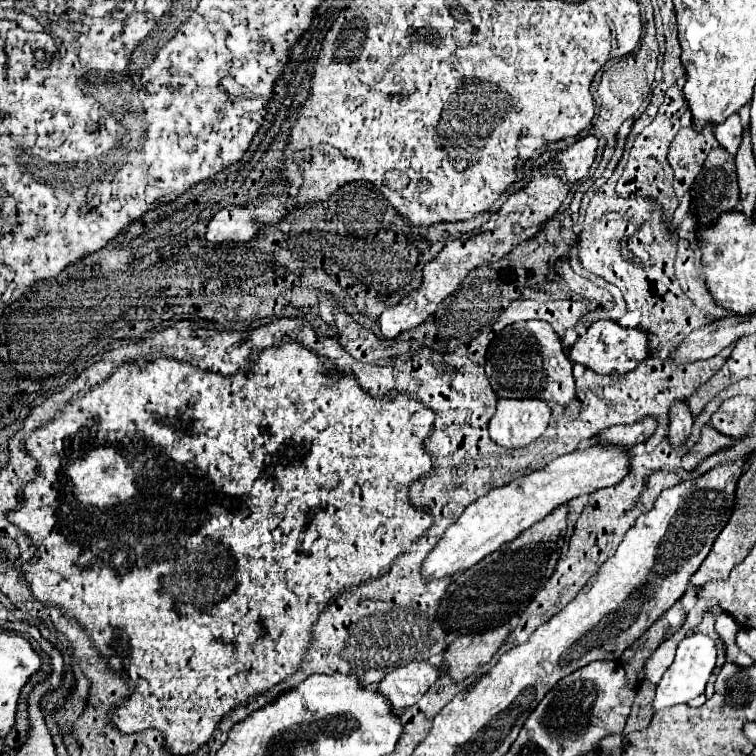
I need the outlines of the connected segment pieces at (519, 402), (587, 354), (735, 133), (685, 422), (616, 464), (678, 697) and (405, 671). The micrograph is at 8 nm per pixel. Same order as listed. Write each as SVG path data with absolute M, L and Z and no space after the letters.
M500 399L496 407L496 415L490 419L490 437L494 443L506 449L518 449L530 445L530 441L538 439L550 423L550 407L546 401L538 399Z
M596 321L590 325L588 333L582 335L574 347L570 347L568 357L574 363L582 363L600 375L618 375L634 371L648 357L648 333L642 329L624 329L614 321Z
M734 113L730 119L720 123L714 129L714 135L716 135L720 147L724 147L732 157L736 157L736 151L738 151L740 141L742 141L742 125L740 125L738 113Z
M684 401L674 403L672 411L670 411L670 433L668 433L668 441L678 449L686 443L686 439L690 437L692 431L692 423L694 417L690 415L690 409Z
M590 445L586 449L576 449L572 453L554 459L542 471L518 477L508 485L480 497L478 501L474 501L464 509L460 519L446 529L444 537L424 559L422 563L424 579L432 581L446 575L456 575L458 571L464 571L482 561L486 555L498 551L504 543L516 539L530 525L550 515L558 505L564 505L578 495L594 493L608 485L616 485L618 481L622 481L622 477L626 477L630 469L628 451L630 449L614 445Z
M700 633L686 637L678 645L674 663L668 667L662 681L658 683L656 697L654 697L654 711L660 711L664 707L672 707L678 703L688 703L690 699L702 695L704 687L708 683L708 677L712 675L712 671L716 667L716 657L718 657L718 641L714 641L706 635L700 635Z
M412 661L406 667L388 673L380 681L378 693L382 693L396 711L402 711L414 705L434 685L440 673L440 667L428 661Z

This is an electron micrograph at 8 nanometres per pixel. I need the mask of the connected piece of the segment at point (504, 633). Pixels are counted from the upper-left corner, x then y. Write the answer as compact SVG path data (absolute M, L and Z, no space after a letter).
M500 625L498 629L488 629L484 633L458 637L446 651L448 675L454 681L470 677L478 667L490 663L492 655L504 645L508 635L510 627Z

